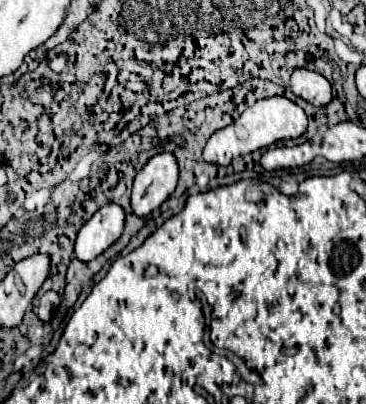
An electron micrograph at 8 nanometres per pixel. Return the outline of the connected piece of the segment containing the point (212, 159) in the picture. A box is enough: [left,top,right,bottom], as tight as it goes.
[204,96,308,166]

